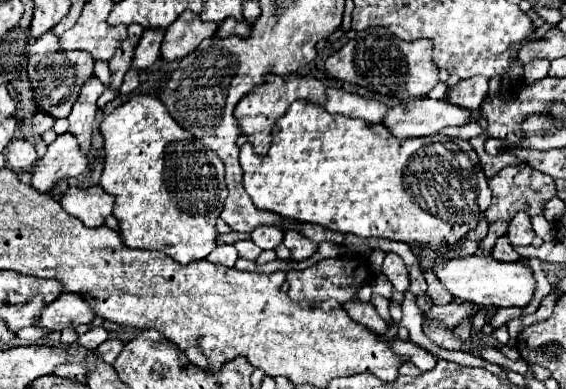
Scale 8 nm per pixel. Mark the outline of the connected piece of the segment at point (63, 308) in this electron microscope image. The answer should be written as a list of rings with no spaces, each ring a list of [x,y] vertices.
[[[61,293],[57,301],[39,313],[39,321],[35,325],[47,331],[63,331],[65,327],[77,327],[93,319],[95,315],[91,311],[91,305],[83,297],[75,293]]]

